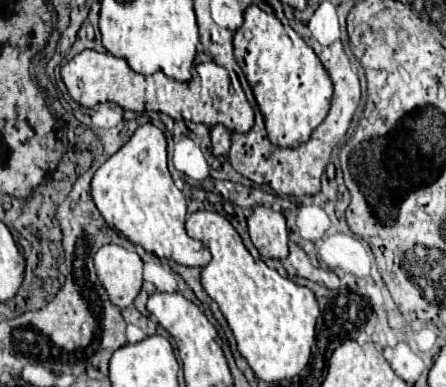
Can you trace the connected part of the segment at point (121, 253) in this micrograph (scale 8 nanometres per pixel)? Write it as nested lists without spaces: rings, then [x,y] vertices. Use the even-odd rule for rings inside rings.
[[[105,244],[97,250],[93,264],[97,278],[107,290],[111,302],[117,308],[131,306],[143,282],[143,262],[139,254],[117,244]]]

